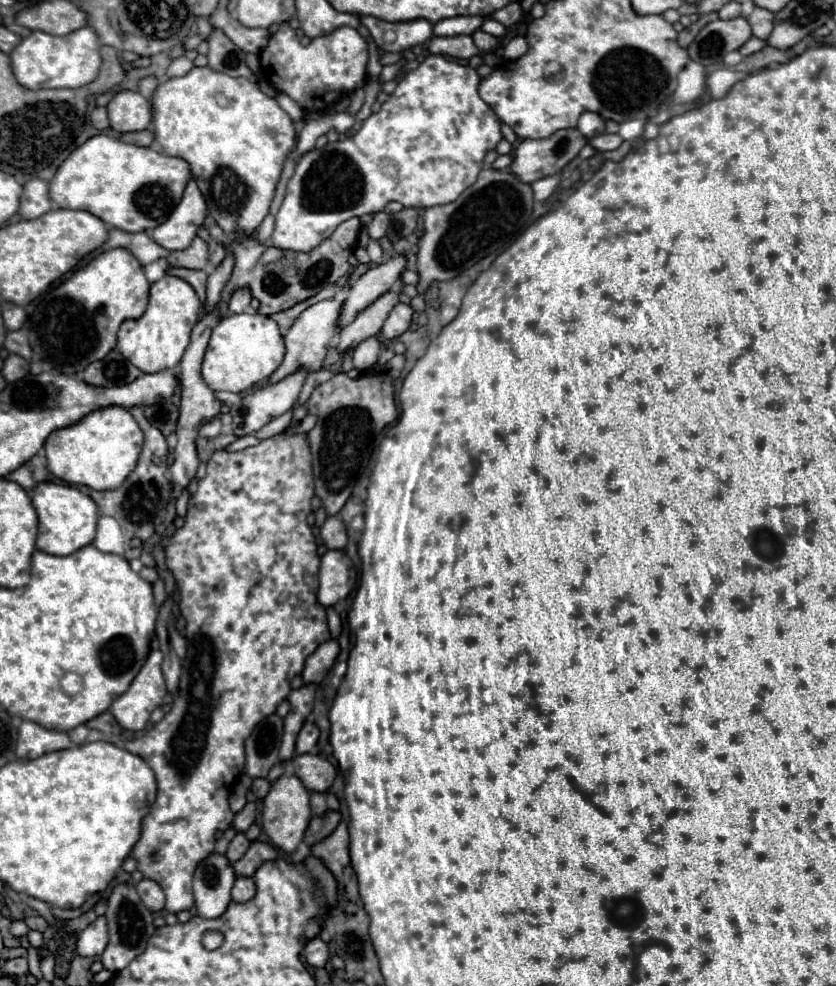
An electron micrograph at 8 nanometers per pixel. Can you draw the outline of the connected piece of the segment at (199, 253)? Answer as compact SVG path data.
M196 237L188 249L172 251L168 255L168 263L172 267L186 267L186 269L204 269L208 265L208 245L204 239Z

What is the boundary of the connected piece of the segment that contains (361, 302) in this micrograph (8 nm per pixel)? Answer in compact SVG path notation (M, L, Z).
M406 253L394 255L392 259L384 261L382 265L370 267L350 289L348 299L344 301L342 315L340 315L340 327L348 325L362 309L366 309L370 303L374 303L380 295L390 291L390 287L396 283L396 279L406 269Z

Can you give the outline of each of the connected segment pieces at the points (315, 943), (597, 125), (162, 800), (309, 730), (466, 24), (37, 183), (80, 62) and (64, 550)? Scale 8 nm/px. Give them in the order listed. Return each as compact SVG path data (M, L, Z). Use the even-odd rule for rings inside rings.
M318 937L318 939L312 939L306 947L304 947L304 957L306 957L306 963L314 969L318 967L324 967L326 961L328 961L328 945Z
M582 113L578 119L578 129L586 139L592 139L594 135L604 133L604 119L598 113Z
M282 431L270 439L260 441L256 447L246 447L244 451L216 451L208 465L206 465L206 477L202 477L198 481L198 489L196 493L190 497L188 501L188 511L184 517L184 525L180 529L176 529L170 539L168 539L168 547L164 549L166 553L166 567L172 571L176 585L178 585L178 607L182 617L186 619L186 641L188 641L188 653L186 659L182 661L182 677L180 677L180 689L174 697L172 709L164 715L164 719L160 723L156 723L150 731L146 731L140 739L132 739L126 743L126 749L134 755L140 755L150 769L156 775L156 783L158 783L158 793L154 803L150 805L148 815L142 819L142 835L138 839L138 843L132 849L132 857L138 861L138 871L146 877L156 881L164 893L166 893L166 911L170 913L178 913L184 909L192 909L194 905L194 895L192 895L192 877L194 877L194 869L196 865L208 857L214 851L214 843L216 843L216 831L218 829L228 829L232 825L234 813L228 805L228 789L224 783L224 773L222 771L232 771L232 773L240 773L244 769L244 741L248 739L248 735L252 733L252 729L268 715L276 713L276 707L280 705L280 701L284 701L290 693L290 679L298 673L302 673L304 669L304 661L308 655L312 655L316 651L318 645L322 645L324 641L330 639L330 631L328 631L328 623L326 623L326 609L324 605L318 603L316 599L316 581L312 585L306 585L302 581L302 575L306 571L310 571L314 577L318 573L320 567L320 557L316 553L316 539L312 529L306 523L306 517L310 513L310 501L314 497L314 477L312 477L312 453L310 453L310 445L308 445L308 437L306 433L288 433Z
M306 723L300 733L298 733L298 739L296 739L296 753L302 755L302 753L308 753L316 741L318 741L318 727L314 723Z
M452 17L452 19L444 19L438 23L436 33L440 37L446 35L472 35L476 29L482 27L482 23L490 19L490 17Z
M30 179L24 185L24 193L20 197L20 215L22 219L36 219L52 209L52 201L48 195L48 183L42 179Z
M80 27L68 35L50 35L44 31L32 31L10 53L12 69L20 85L26 89L56 89L56 87L84 87L92 83L100 69L100 41L92 27Z
M38 483L32 491L32 503L38 513L38 539L36 547L40 551L46 551L50 555L70 555L76 549L90 545L96 535L96 523L98 523L98 507L76 487L60 485L60 483Z

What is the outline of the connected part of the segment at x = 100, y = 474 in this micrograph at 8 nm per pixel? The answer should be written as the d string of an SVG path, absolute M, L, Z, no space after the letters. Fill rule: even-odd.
M110 405L84 415L80 421L56 429L44 443L48 471L72 485L86 485L96 491L118 489L128 473L136 467L142 449L142 431L128 409Z

